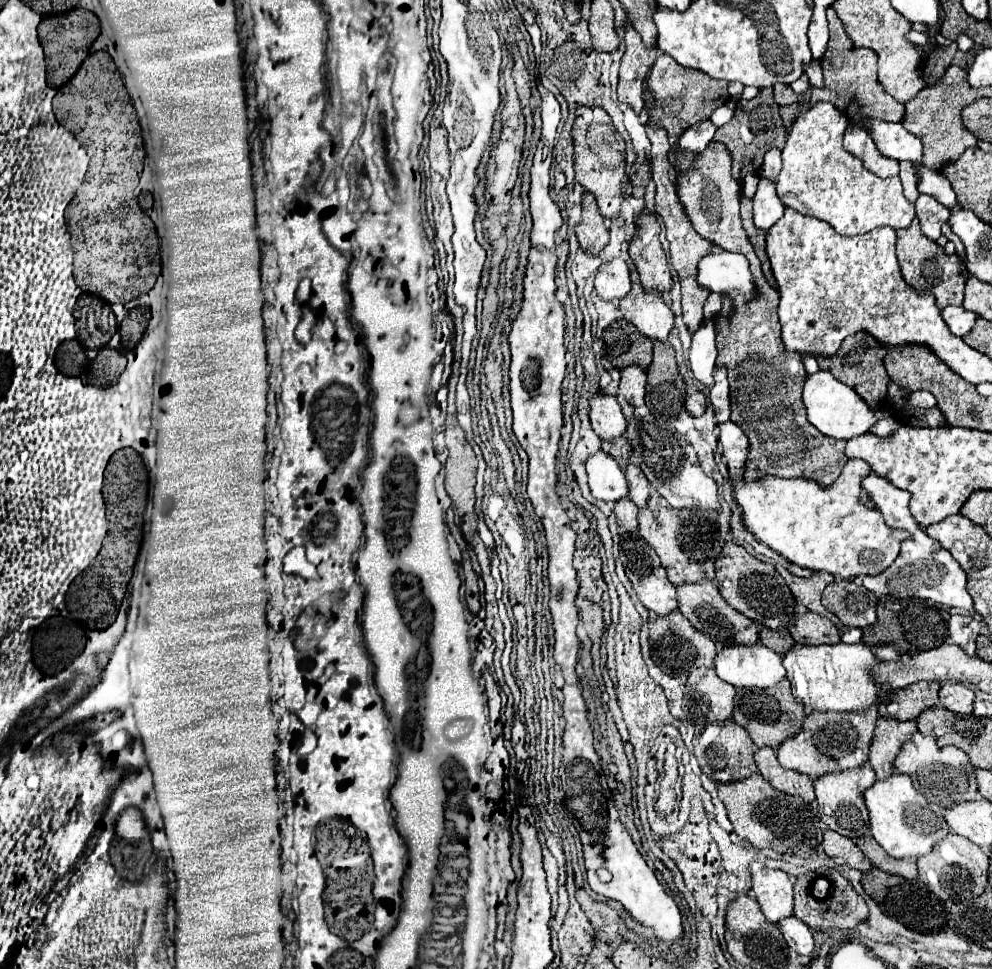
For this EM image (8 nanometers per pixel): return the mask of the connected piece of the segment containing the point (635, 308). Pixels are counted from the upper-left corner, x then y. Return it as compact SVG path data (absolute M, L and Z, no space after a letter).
M633 282L631 292L619 302L619 310L643 336L667 342L673 328L673 312L659 292L645 292L639 282Z

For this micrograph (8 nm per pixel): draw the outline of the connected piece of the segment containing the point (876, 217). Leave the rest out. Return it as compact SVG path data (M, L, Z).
M817 104L801 112L783 148L783 168L777 178L777 194L787 208L825 220L841 236L855 236L879 226L909 228L915 218L913 204L903 196L899 178L879 178L863 168L857 156L843 150L843 132L849 120L833 104Z

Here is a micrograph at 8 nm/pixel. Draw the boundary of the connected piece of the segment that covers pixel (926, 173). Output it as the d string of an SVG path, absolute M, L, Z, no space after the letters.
M921 166L919 176L921 176L921 180L919 180L919 192L921 194L927 192L941 202L945 200L947 208L951 208L955 204L955 192L949 180L941 172L935 172L935 170L929 170L929 168Z

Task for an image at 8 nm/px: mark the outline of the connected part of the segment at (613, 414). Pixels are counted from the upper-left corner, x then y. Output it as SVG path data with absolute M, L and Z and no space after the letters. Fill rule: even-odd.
M605 394L593 396L589 418L591 418L591 426L593 426L595 434L605 442L613 442L613 440L625 436L625 432L627 432L627 422L625 422L623 410L621 410L619 402L611 396L605 396Z

